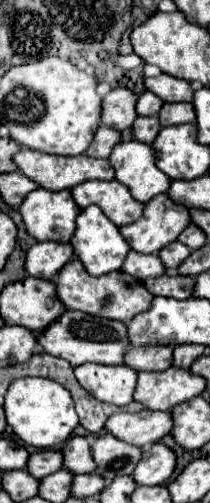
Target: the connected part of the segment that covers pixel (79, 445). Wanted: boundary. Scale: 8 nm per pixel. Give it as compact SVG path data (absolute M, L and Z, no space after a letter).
M73 436L65 442L61 448L65 456L65 468L73 470L75 474L91 474L95 470L93 464L93 454L91 454L91 444L85 436Z

